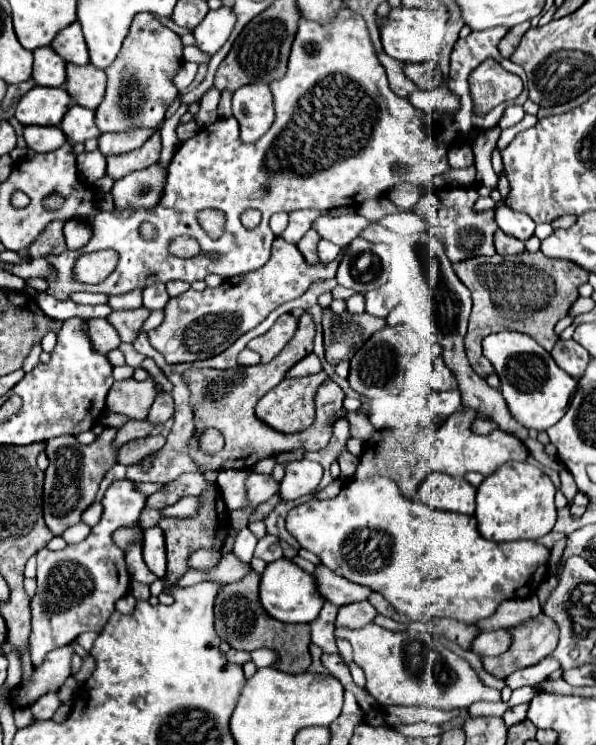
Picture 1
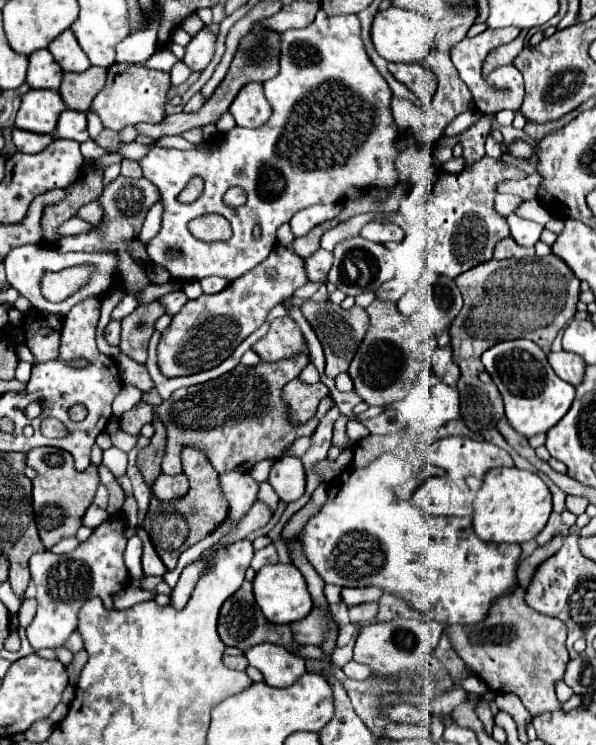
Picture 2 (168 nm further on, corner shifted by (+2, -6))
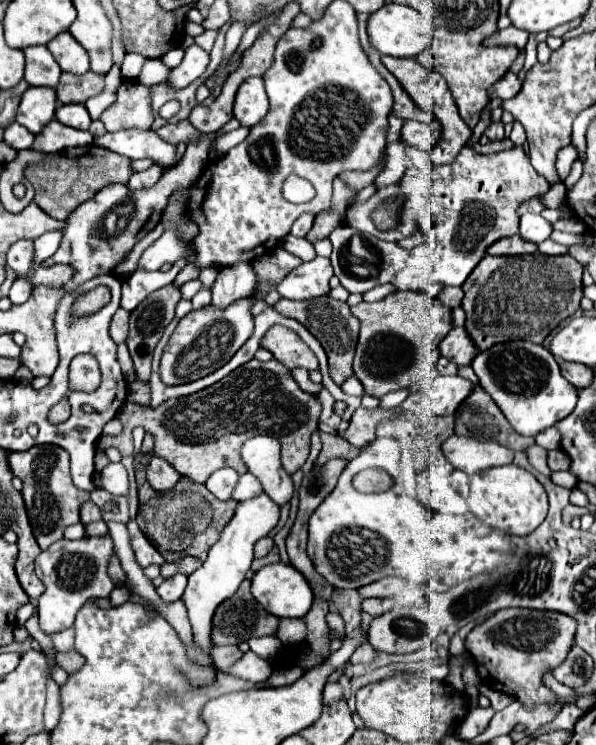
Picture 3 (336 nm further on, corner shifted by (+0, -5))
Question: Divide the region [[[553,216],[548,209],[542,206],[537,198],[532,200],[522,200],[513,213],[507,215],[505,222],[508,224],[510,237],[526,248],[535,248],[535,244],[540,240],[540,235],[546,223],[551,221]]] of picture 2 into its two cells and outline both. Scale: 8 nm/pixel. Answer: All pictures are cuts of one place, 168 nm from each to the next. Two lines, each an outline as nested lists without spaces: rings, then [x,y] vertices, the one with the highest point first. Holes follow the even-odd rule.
[[[537,198],[522,200],[517,207],[515,207],[513,213],[518,215],[521,219],[534,221],[542,226],[546,226],[546,223],[553,218],[553,216],[549,214],[548,209],[542,206],[540,201],[537,201]]]
[[[515,213],[507,215],[505,222],[508,224],[510,237],[526,248],[535,248],[535,244],[540,240],[540,235],[545,226],[539,225],[534,221],[521,219]]]

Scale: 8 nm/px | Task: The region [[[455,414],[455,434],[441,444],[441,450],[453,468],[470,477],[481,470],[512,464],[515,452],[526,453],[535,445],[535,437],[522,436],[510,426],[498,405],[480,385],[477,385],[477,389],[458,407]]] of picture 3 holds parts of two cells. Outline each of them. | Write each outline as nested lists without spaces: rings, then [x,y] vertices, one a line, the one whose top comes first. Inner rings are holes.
[[[480,385],[458,407],[455,414],[455,433],[458,436],[491,440],[521,453],[526,453],[535,445],[535,437],[522,436],[510,426],[498,405]]]
[[[456,433],[441,444],[444,457],[453,468],[474,476],[481,470],[512,464],[515,451],[491,440],[479,440]]]

